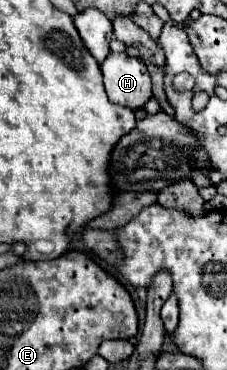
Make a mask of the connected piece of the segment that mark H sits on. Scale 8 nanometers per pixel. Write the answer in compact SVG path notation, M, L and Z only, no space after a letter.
M109 53L101 71L113 103L139 109L151 99L151 77L141 59L129 57L127 53Z

